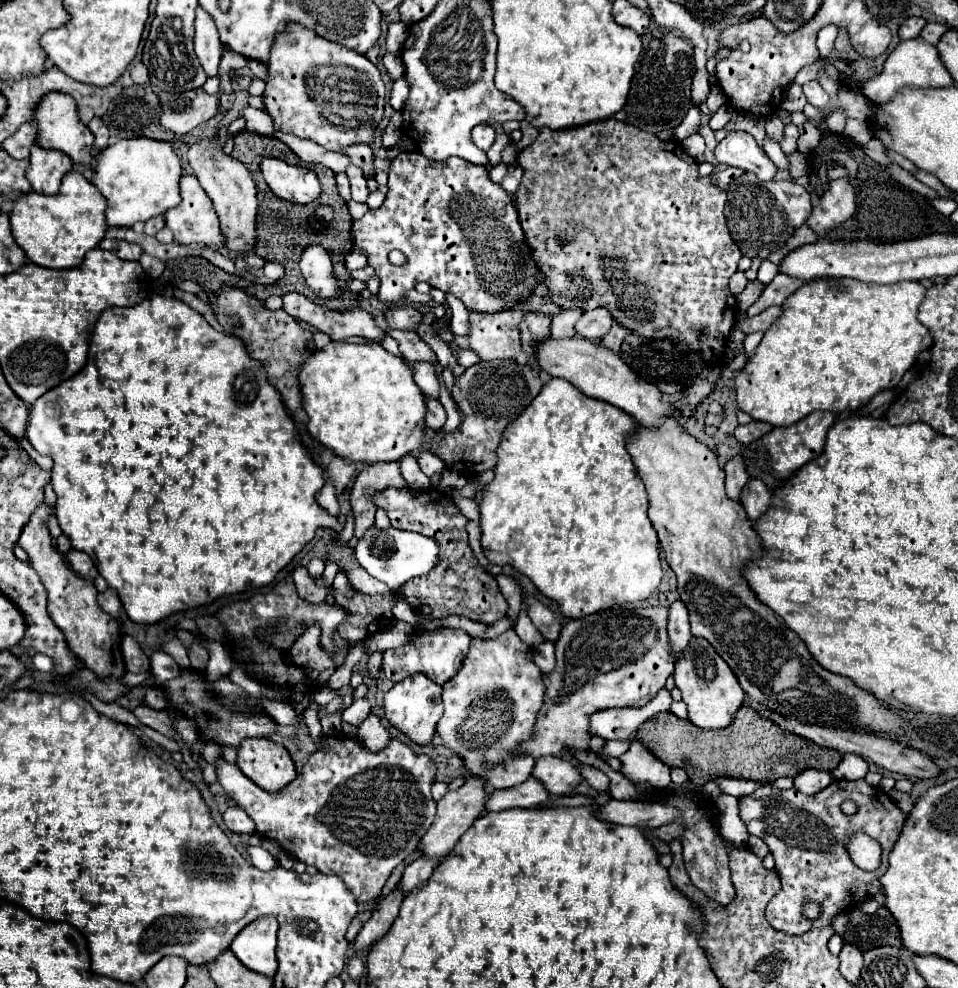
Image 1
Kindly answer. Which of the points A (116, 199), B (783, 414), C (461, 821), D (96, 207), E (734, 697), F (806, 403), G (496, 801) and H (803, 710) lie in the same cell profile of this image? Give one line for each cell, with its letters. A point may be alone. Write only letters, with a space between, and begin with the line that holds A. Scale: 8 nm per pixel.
A
B F
C
D
E
G
H

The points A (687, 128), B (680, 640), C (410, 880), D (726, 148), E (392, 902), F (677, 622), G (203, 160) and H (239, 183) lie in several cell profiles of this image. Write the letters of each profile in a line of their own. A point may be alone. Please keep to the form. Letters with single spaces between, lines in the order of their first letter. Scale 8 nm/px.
A
B F
C
D
E
G H

